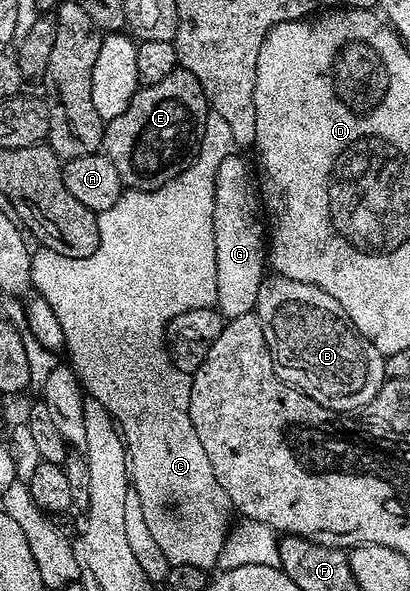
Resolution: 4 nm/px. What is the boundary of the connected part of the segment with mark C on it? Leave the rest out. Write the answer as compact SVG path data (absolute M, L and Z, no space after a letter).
M207 114L198 149L176 178L154 191L123 190L112 209L97 212L100 245L96 253L86 259L73 259L39 246L30 257L33 290L48 301L56 321L60 321L66 338L64 351L70 354L69 366L78 376L83 392L108 409L122 432L132 491L136 499L138 495L147 533L162 550L167 564L196 565L203 569L218 567L220 549L232 526L232 508L228 493L224 493L220 481L216 481L216 473L212 473L208 453L204 453L204 445L200 445L200 437L196 437L190 420L191 376L178 370L166 338L168 325L180 313L217 304L214 186L220 161L235 151L228 121Z

